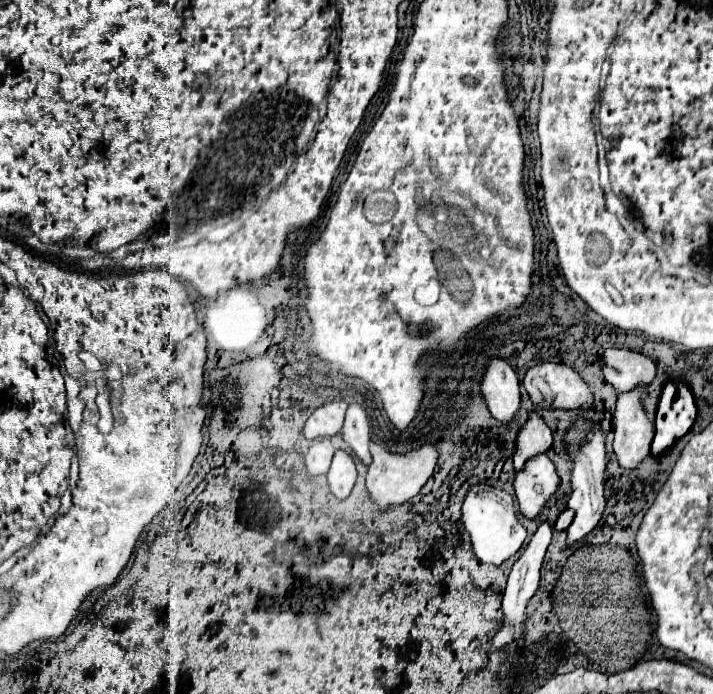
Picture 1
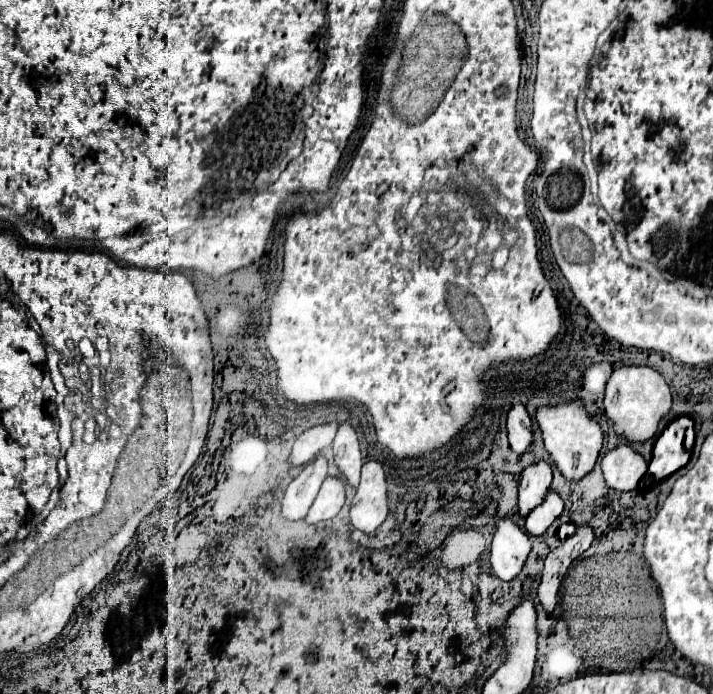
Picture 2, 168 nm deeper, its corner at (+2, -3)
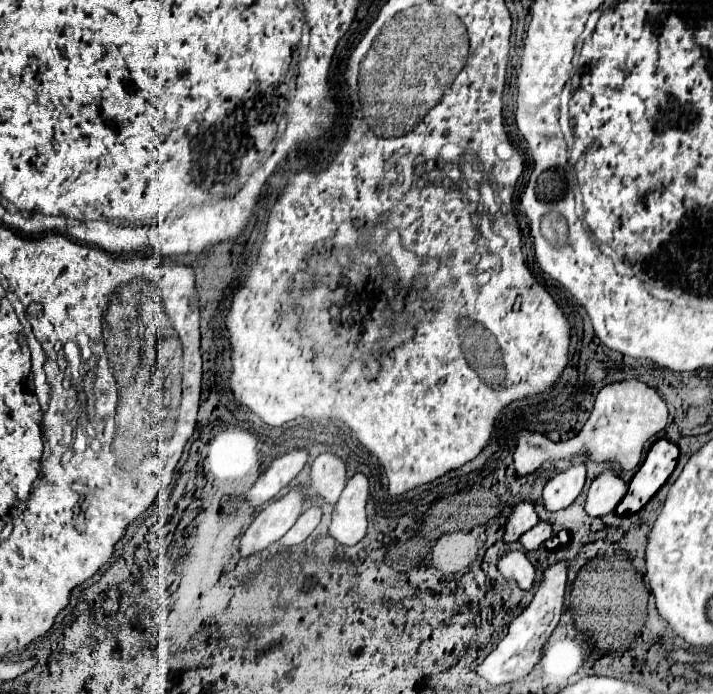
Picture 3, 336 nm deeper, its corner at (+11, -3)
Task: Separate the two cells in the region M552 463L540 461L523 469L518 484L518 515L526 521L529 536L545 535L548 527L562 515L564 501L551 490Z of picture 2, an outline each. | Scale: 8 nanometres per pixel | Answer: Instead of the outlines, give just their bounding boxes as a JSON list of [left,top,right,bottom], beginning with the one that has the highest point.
[[518,461,553,519],[526,490,564,536]]

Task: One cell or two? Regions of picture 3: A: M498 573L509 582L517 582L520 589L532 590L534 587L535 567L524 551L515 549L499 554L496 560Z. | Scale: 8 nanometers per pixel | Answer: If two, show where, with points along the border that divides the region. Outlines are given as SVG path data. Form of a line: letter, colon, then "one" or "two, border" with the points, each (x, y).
A: one

